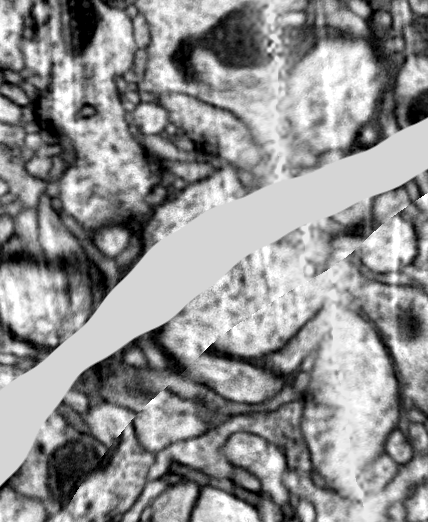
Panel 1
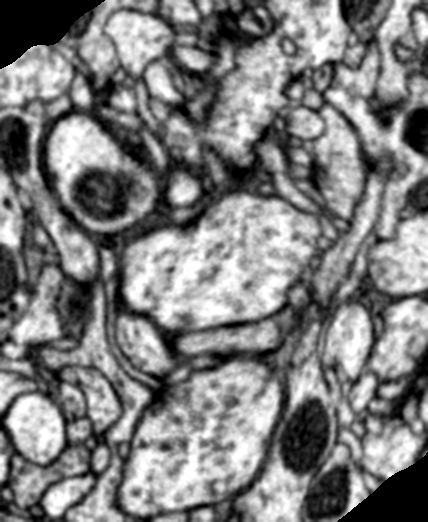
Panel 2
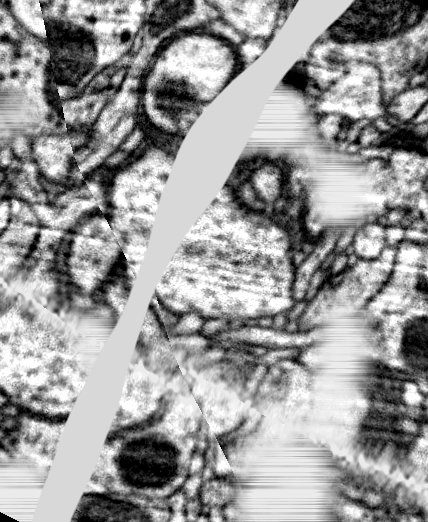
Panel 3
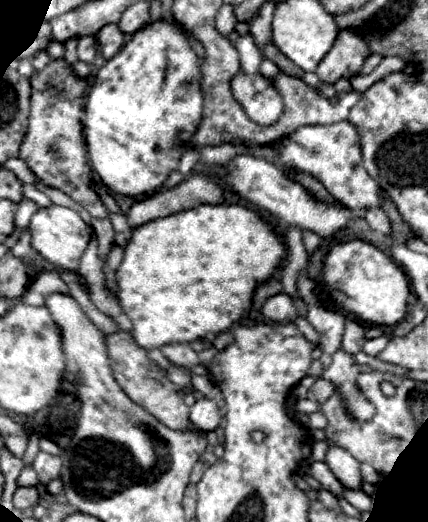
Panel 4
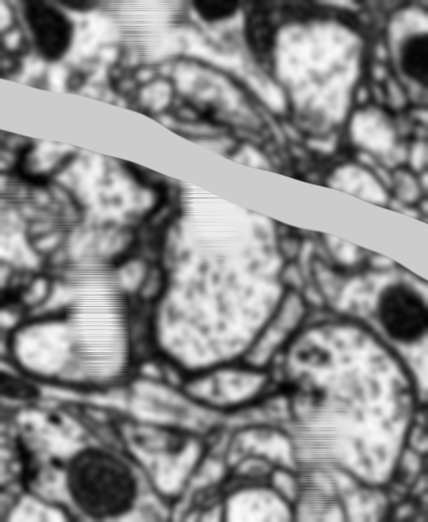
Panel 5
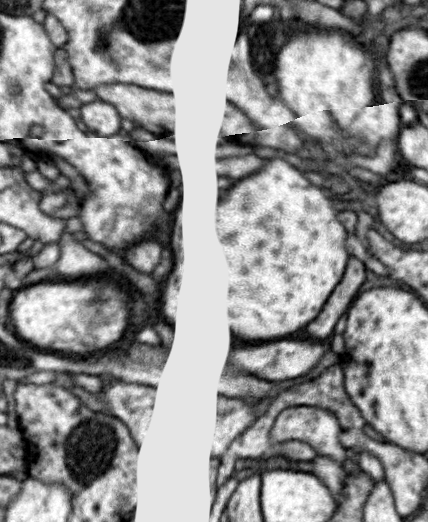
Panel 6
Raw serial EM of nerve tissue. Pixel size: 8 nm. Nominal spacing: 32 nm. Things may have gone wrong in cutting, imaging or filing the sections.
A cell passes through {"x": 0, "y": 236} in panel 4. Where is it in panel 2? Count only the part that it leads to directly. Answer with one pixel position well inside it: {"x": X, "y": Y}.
{"x": 360, "y": 394}

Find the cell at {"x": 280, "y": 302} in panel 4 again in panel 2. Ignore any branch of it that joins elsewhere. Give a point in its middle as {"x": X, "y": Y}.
{"x": 182, "y": 189}

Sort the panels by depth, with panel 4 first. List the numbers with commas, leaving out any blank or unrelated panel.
4, 1, 6, 5, 3, 2

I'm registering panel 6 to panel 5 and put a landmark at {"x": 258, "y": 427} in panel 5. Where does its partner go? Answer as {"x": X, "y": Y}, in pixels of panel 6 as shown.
{"x": 309, "y": 406}

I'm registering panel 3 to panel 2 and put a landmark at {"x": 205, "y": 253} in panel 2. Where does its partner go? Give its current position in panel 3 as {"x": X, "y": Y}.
{"x": 218, "y": 234}

